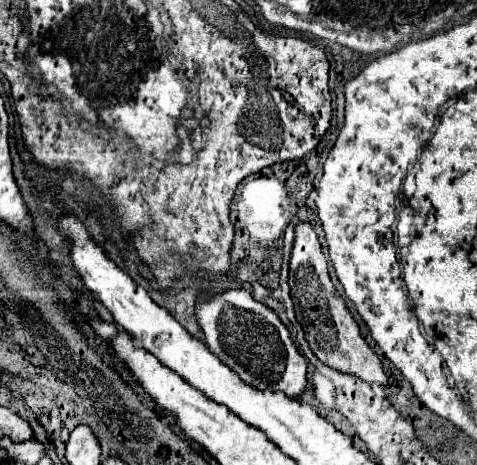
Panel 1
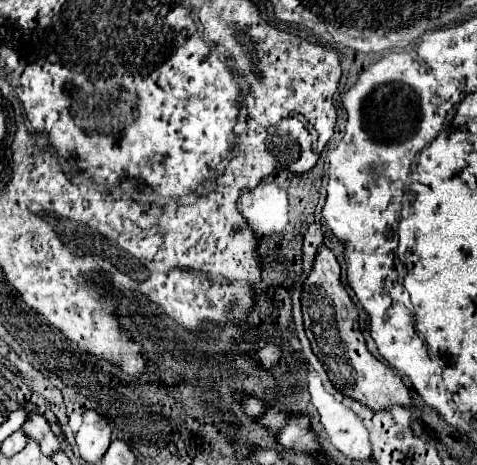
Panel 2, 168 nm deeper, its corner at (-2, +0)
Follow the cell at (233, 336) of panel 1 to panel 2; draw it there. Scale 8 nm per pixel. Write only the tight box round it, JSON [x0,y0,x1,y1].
[259,344,281,368]

